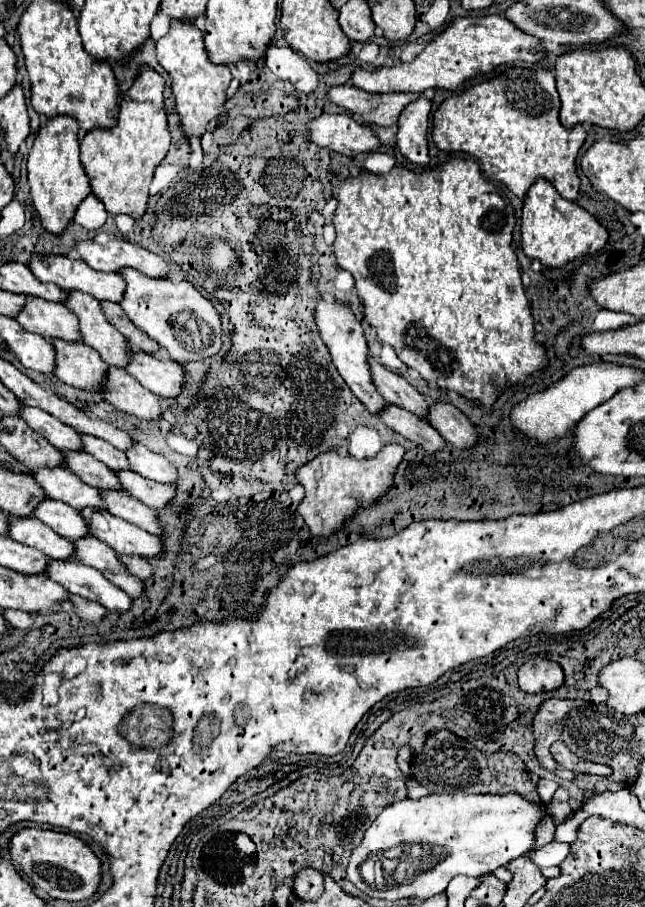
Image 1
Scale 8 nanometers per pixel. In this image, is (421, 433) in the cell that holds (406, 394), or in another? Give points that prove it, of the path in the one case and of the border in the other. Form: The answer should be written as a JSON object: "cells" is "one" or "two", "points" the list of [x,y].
{"cells":"two","points":[[387,404],[403,407],[404,409],[406,409],[406,411],[409,411],[410,413],[416,415],[416,417],[419,417],[423,422],[428,422]]}

